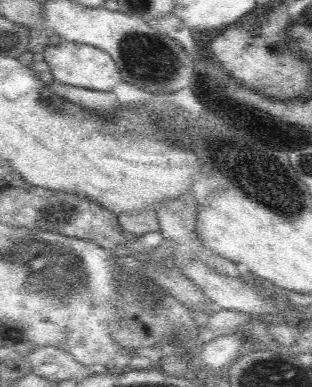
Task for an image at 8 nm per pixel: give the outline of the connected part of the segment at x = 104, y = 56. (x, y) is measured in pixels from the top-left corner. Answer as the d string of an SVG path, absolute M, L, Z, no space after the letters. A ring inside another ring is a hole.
M53 41L45 49L43 57L49 63L55 81L63 85L75 85L75 87L85 87L85 89L95 89L95 91L111 91L119 83L119 73L117 73L119 67L113 61L113 57L103 49L95 49L93 45L69 43L69 45L57 47L57 41Z

